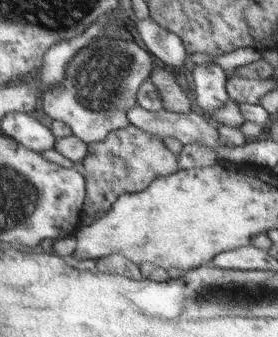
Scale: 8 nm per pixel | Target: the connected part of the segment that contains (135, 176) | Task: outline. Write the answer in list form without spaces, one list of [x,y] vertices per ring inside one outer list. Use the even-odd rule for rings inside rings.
[[[132,124],[110,132],[103,141],[91,143],[83,165],[94,177],[87,180],[85,198],[86,212],[90,214],[92,208],[94,216],[97,212],[110,212],[120,195],[142,192],[157,178],[170,176],[180,169],[178,155],[170,152],[160,137],[142,132]]]

